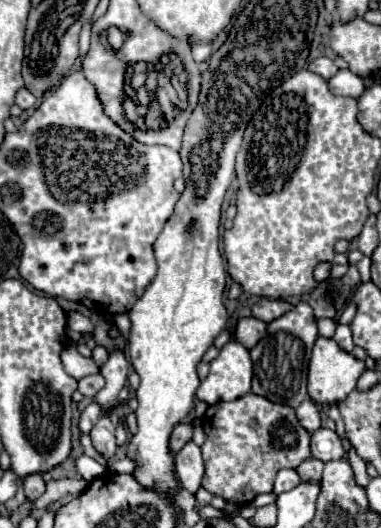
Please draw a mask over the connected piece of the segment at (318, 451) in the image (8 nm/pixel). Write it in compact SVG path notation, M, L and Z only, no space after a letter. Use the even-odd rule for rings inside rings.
M318 428L316 432L312 432L310 448L312 448L312 456L322 460L322 462L340 460L344 454L338 434L330 428Z

